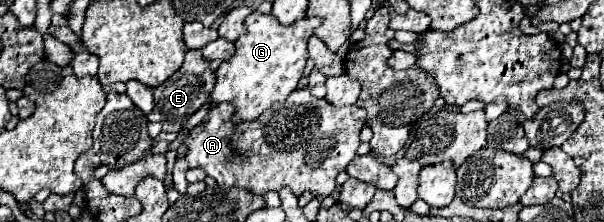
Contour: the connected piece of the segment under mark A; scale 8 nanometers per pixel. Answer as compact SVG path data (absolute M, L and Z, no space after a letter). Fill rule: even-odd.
M306 87L292 91L284 103L272 105L272 109L268 109L264 115L254 121L244 121L244 125L232 125L232 121L228 121L230 115L232 105L218 105L204 117L200 127L192 129L184 137L182 143L188 147L186 161L188 167L202 167L220 187L240 187L254 195L290 187L294 195L310 191L314 197L328 197L336 189L336 175L346 169L352 157L356 157L356 149L360 145L358 135L366 123L366 113L358 105L346 105L340 109L332 107L326 99L312 97Z

